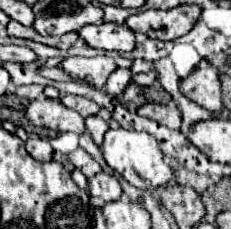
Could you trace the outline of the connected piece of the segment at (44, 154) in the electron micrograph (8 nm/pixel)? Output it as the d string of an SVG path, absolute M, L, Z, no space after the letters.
M29 135L29 139L27 139L25 145L27 145L27 151L29 151L29 155L33 159L37 159L41 163L53 159L53 149L51 149L51 145L49 145L47 139L41 139L37 135Z

